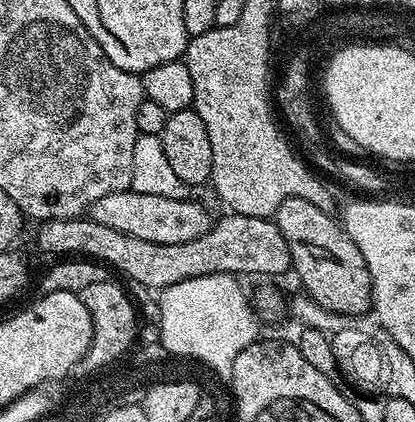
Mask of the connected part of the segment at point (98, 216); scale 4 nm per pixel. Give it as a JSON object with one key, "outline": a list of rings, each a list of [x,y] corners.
{"outline":[[[131,188],[102,195],[102,199],[98,199],[89,207],[87,216],[103,223],[105,227],[114,227],[114,231],[122,231],[122,235],[134,235],[134,239],[146,239],[146,243],[169,245],[190,243],[190,239],[206,235],[206,231],[214,224],[214,217],[208,213],[209,206],[196,199],[166,199],[164,195],[142,195]]]}

